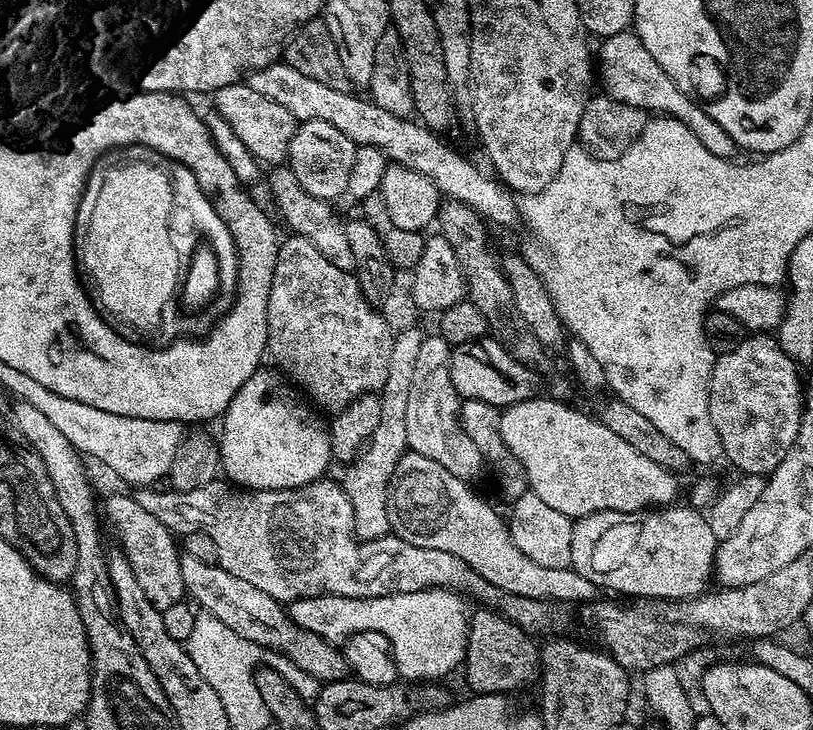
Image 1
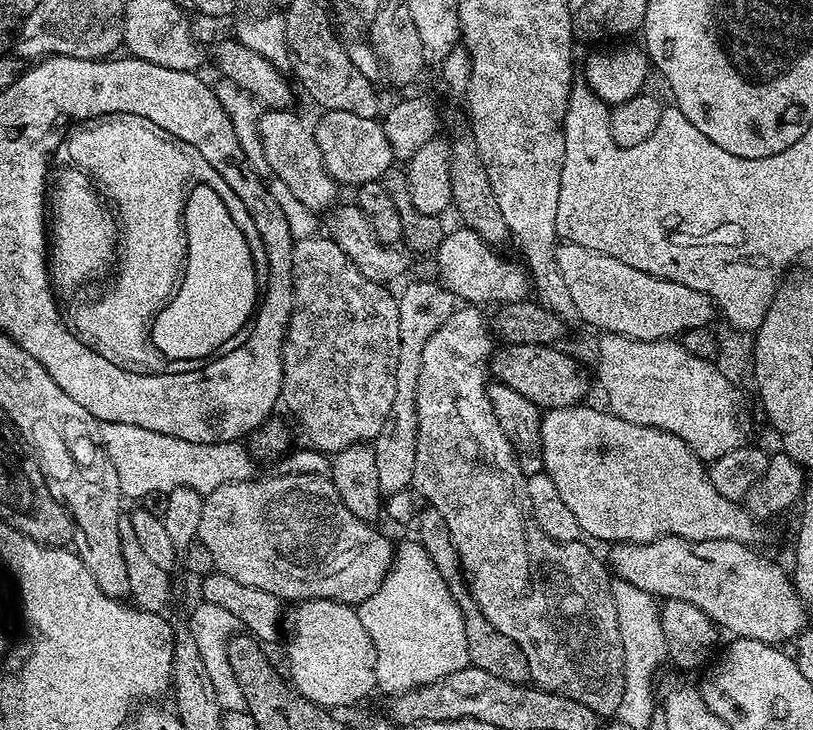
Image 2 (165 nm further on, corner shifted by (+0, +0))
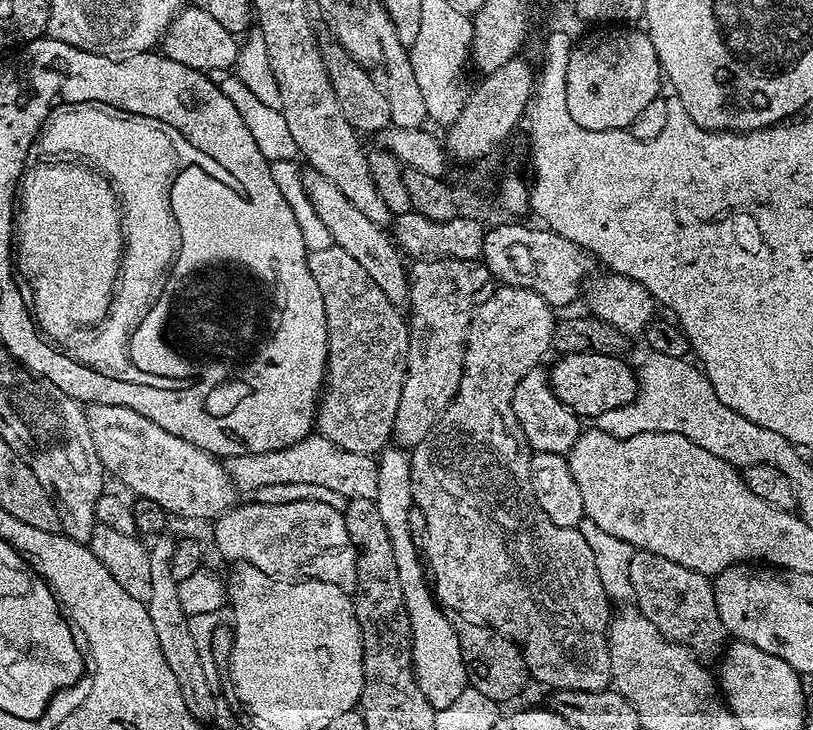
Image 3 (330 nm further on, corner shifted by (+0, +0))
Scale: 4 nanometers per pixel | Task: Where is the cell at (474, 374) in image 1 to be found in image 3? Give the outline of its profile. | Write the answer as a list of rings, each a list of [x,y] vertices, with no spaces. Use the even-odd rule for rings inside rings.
[[[565,352],[559,359],[560,361],[553,368],[550,368],[552,392],[575,416],[595,418],[606,414],[606,410],[622,407],[623,404],[628,403],[629,400],[635,397],[638,376],[634,368],[627,364],[627,359],[611,356],[610,354],[594,354],[593,352]]]

